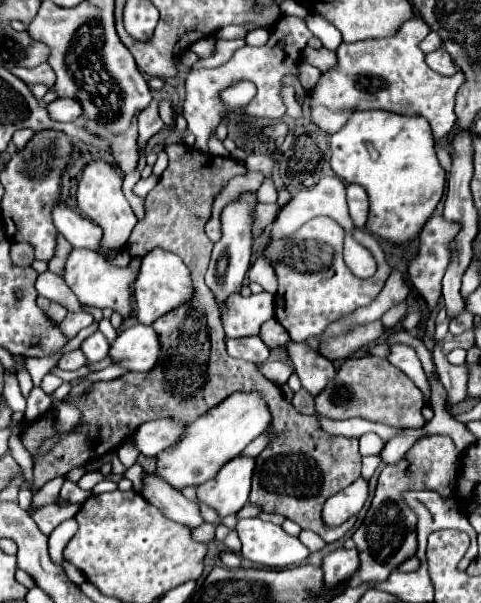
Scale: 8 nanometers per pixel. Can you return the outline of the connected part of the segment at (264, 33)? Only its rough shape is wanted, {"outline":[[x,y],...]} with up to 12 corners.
{"outline":[[254,30],[246,34],[248,46],[264,46],[268,30]]}

